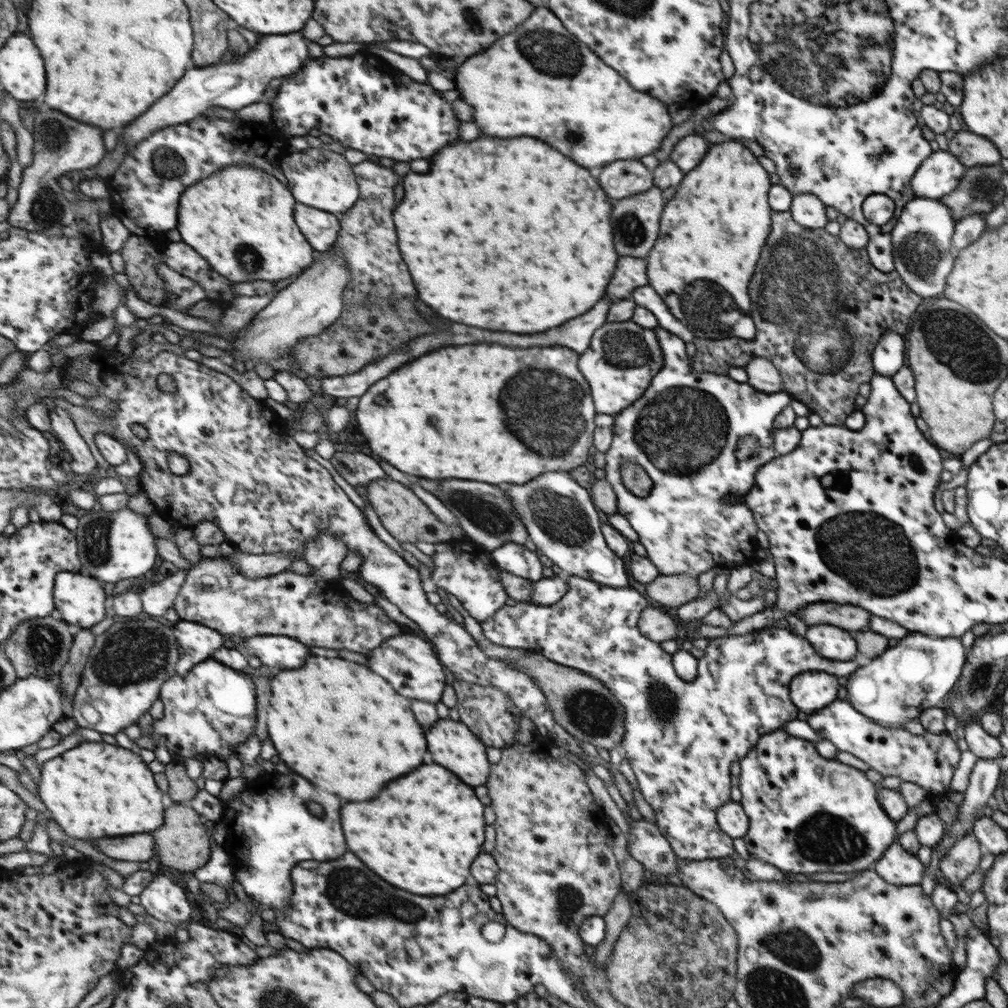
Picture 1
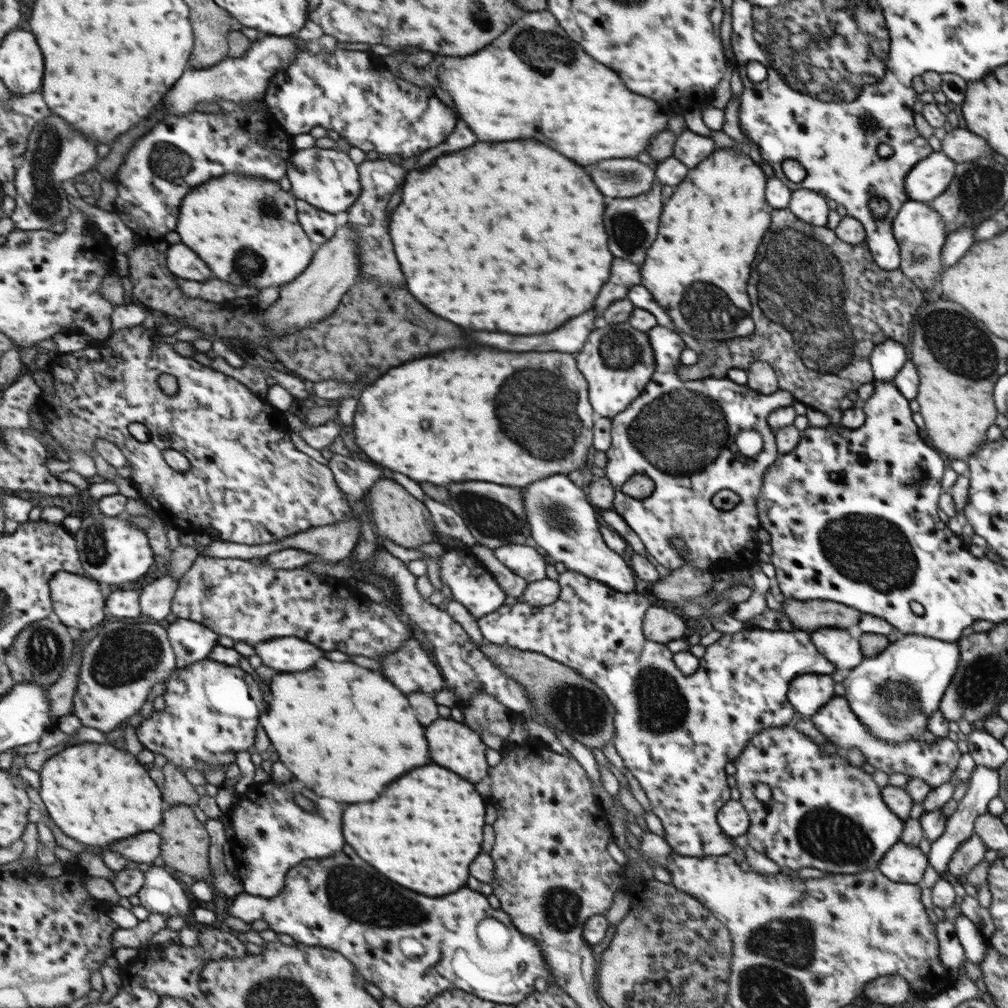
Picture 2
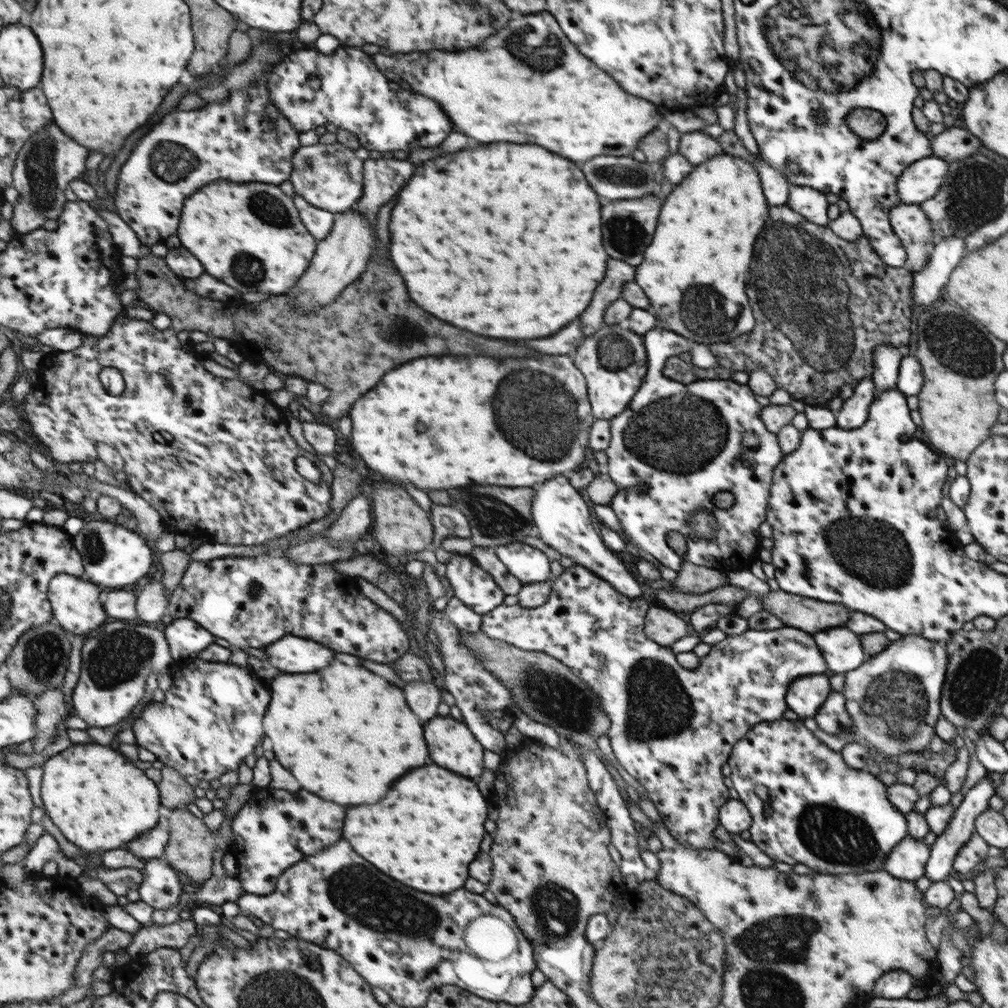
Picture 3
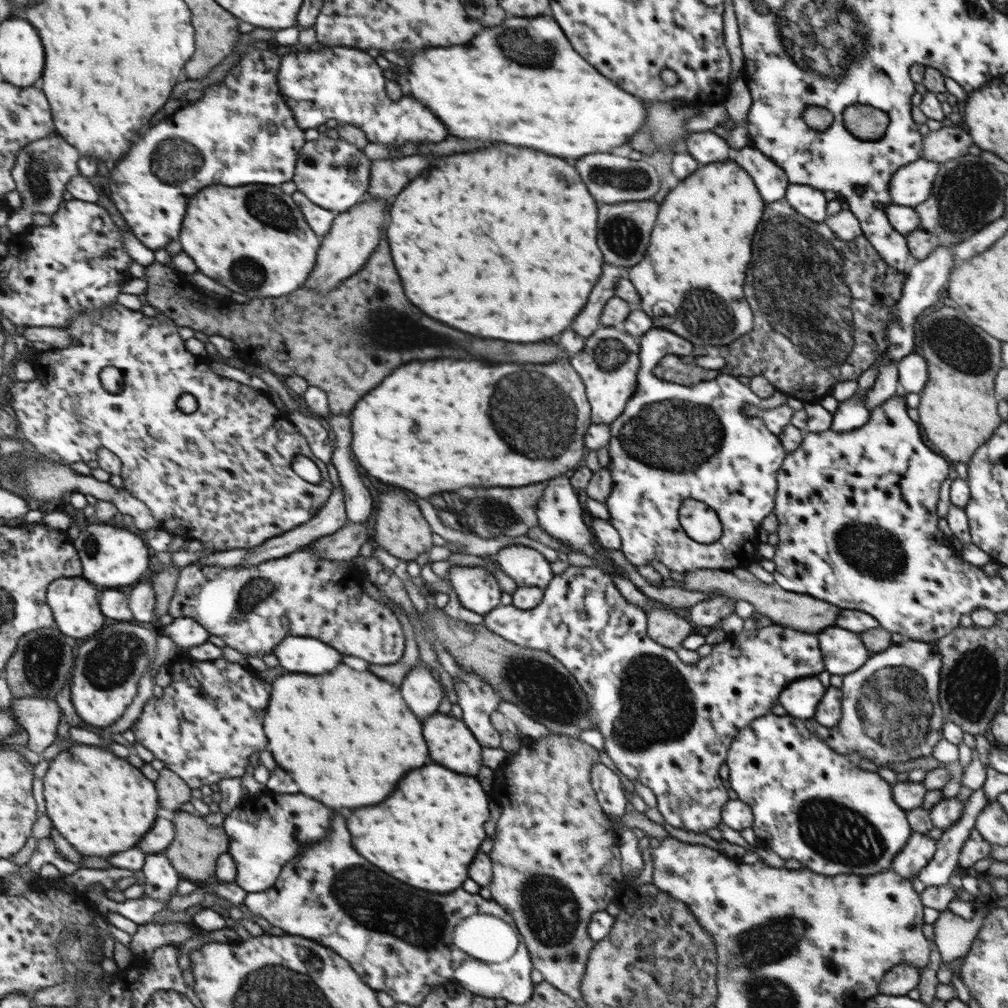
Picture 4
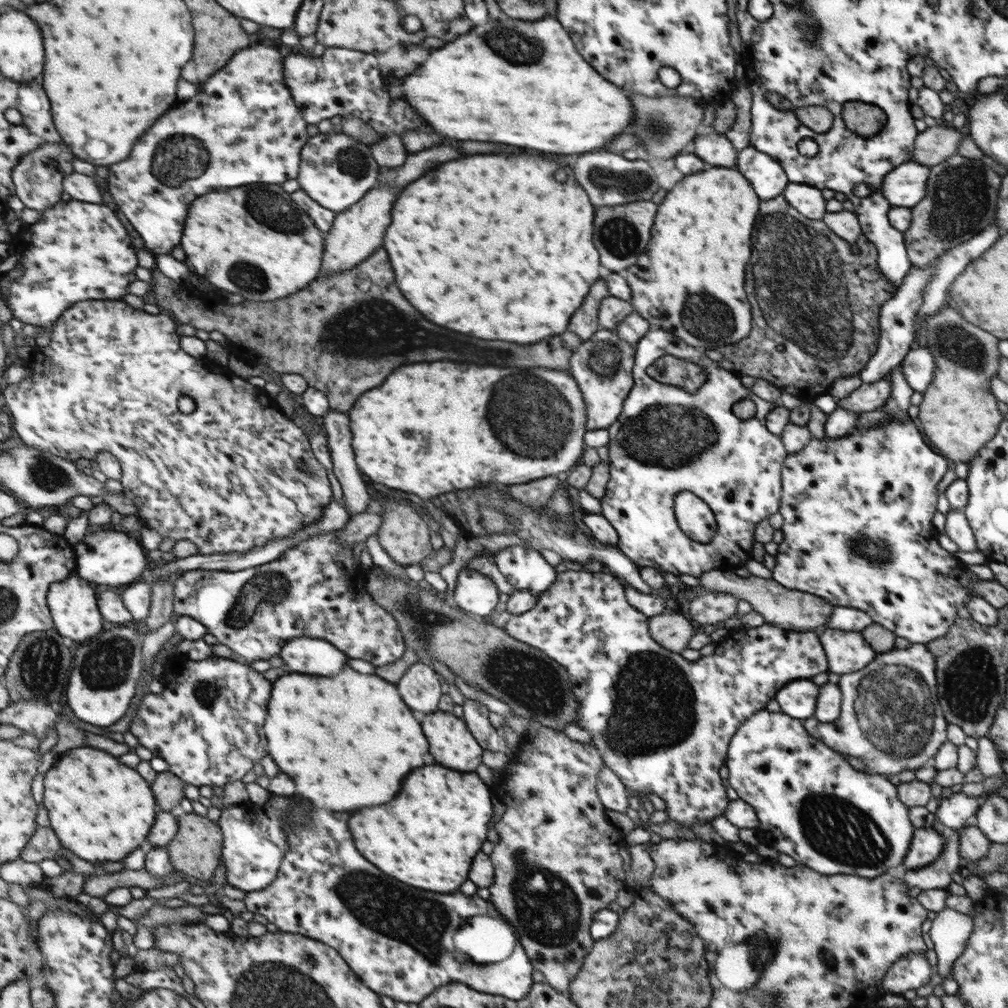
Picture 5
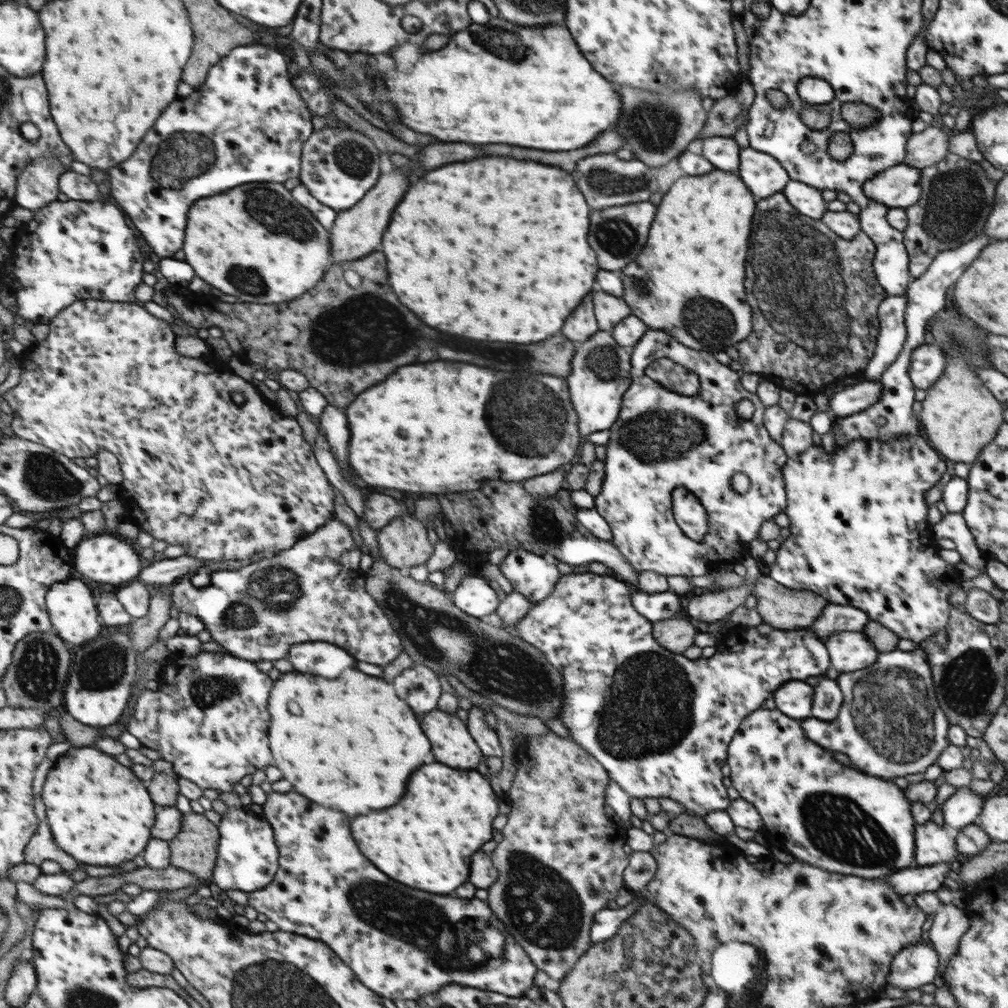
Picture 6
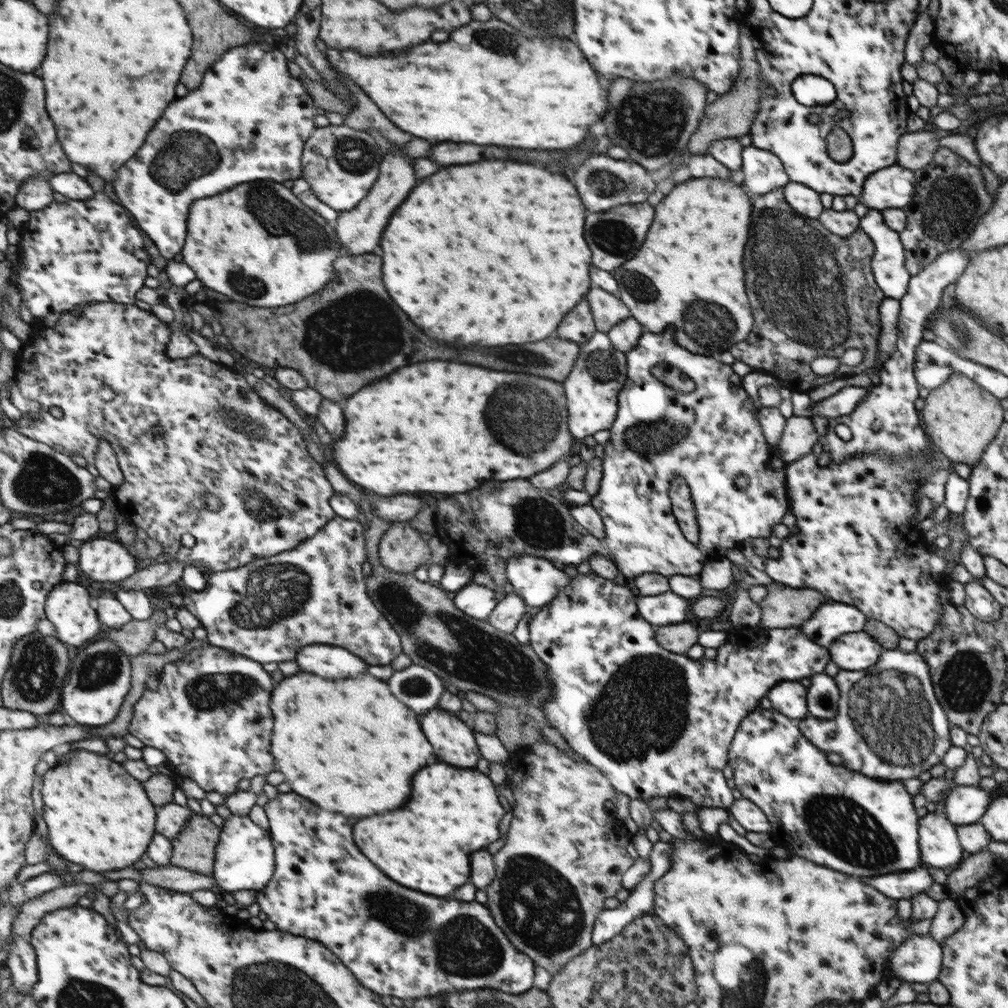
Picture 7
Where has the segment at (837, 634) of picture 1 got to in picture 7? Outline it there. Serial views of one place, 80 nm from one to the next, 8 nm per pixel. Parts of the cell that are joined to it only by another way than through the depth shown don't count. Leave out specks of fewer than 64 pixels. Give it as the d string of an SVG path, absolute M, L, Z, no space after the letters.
M849 632L829 644L829 652L833 652L833 664L837 664L839 670L869 668L884 651L881 648L865 632Z

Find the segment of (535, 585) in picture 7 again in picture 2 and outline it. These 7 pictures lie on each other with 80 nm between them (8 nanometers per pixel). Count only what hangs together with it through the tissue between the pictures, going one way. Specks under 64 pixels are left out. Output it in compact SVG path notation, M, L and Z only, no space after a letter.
M506 544L494 548L492 553L505 568L528 583L545 578L545 562L533 547L524 544Z

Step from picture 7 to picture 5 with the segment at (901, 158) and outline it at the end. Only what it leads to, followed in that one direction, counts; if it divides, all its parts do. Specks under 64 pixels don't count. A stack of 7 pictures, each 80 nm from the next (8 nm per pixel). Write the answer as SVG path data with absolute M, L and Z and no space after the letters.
M934 125L921 131L914 140L913 161L935 166L947 157L957 154L957 145L964 135L951 126Z

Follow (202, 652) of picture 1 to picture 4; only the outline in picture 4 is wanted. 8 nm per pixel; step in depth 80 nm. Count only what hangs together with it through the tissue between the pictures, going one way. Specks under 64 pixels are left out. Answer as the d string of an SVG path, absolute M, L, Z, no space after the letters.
M176 618L170 625L161 628L161 632L167 636L178 648L177 654L190 656L189 650L195 646L207 643L210 632L193 618Z

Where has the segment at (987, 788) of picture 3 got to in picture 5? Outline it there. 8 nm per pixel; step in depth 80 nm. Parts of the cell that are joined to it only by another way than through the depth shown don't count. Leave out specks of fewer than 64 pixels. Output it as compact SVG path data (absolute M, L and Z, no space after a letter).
M961 830L947 831L940 855L921 868L907 869L902 881L909 885L909 888L915 886L921 891L945 888L951 882L951 874L964 867L958 853L959 831Z

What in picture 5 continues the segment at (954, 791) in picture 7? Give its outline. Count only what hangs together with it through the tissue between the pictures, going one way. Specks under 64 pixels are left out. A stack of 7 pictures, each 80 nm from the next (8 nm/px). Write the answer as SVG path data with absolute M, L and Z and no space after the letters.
M953 793L941 799L934 812L934 818L939 820L947 831L961 830L975 824L977 798L967 798L963 793Z

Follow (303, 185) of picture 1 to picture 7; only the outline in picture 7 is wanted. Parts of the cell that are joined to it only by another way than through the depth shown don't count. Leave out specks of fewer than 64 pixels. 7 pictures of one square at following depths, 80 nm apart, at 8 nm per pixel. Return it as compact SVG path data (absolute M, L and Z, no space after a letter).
M345 125L319 127L309 137L304 148L302 178L309 182L317 197L340 213L352 211L367 198L381 176L381 160L386 160L377 140L363 129L349 128Z

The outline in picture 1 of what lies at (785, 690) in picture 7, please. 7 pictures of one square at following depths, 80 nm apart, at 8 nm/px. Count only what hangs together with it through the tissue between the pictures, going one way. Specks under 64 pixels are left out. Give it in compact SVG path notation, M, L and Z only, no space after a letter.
M803 672L789 684L789 691L792 703L809 716L837 698L837 678L825 672Z

